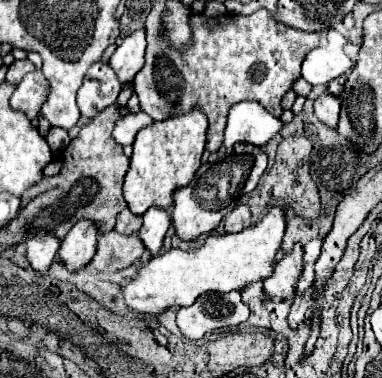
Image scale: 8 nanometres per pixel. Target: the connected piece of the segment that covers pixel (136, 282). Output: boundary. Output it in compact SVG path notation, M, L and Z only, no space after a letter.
M274 206L258 224L238 232L238 234L222 234L222 236L206 236L206 240L196 246L196 248L188 248L188 250L180 250L180 248L170 248L160 256L154 256L150 260L138 260L138 268L136 274L124 282L120 286L120 292L124 296L124 302L130 310L134 312L142 312L142 314L152 314L158 316L164 310L168 310L170 306L190 306L196 302L196 298L200 294L206 292L230 292L230 290L242 290L246 284L254 282L254 280L264 280L272 274L272 264L276 258L276 252L280 250L280 242L284 236L284 212L282 208Z

